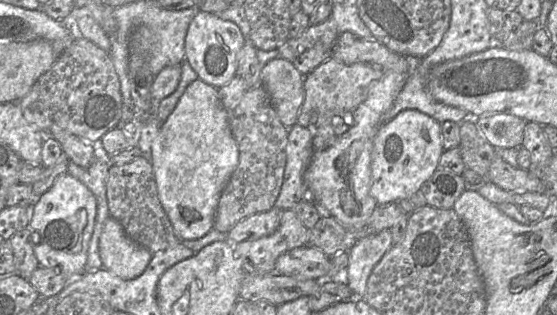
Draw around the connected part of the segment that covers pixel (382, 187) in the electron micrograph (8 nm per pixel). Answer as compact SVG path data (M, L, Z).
M406 109L379 128L373 143L370 186L378 205L411 197L432 177L444 152L441 124L425 113Z

